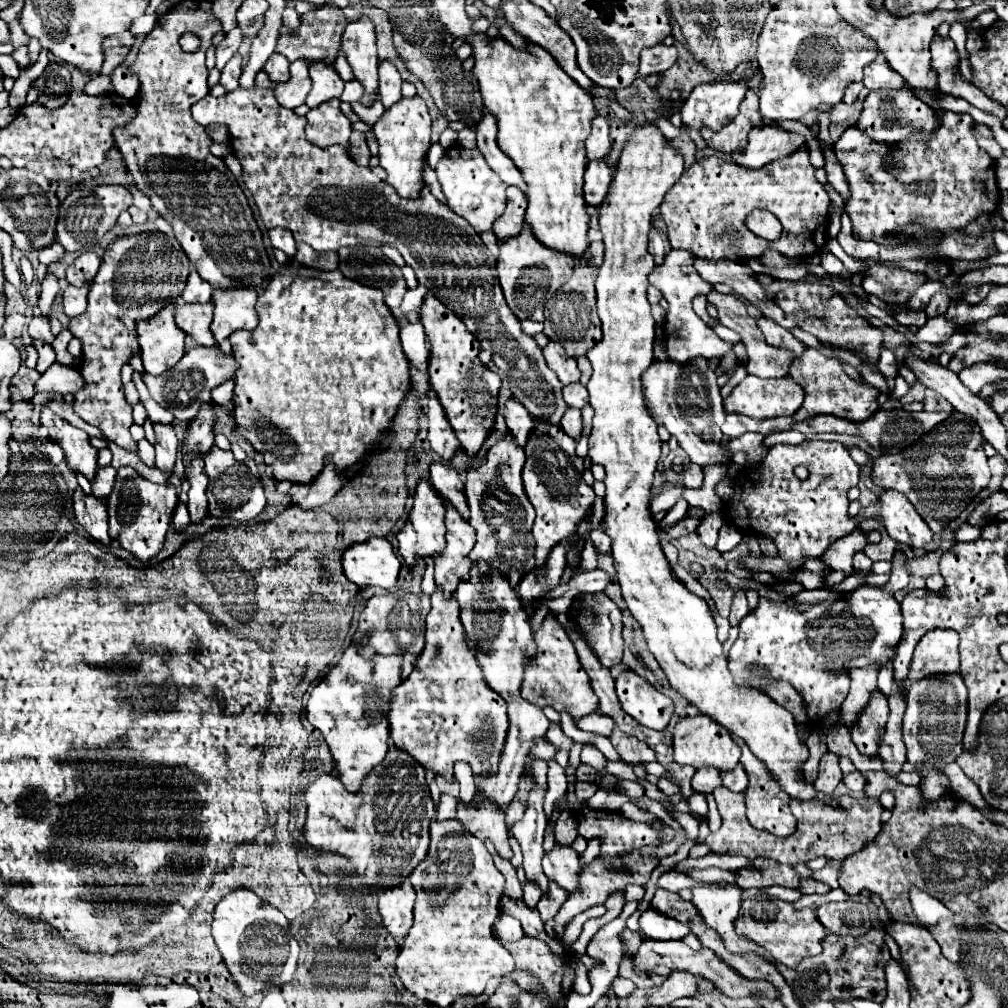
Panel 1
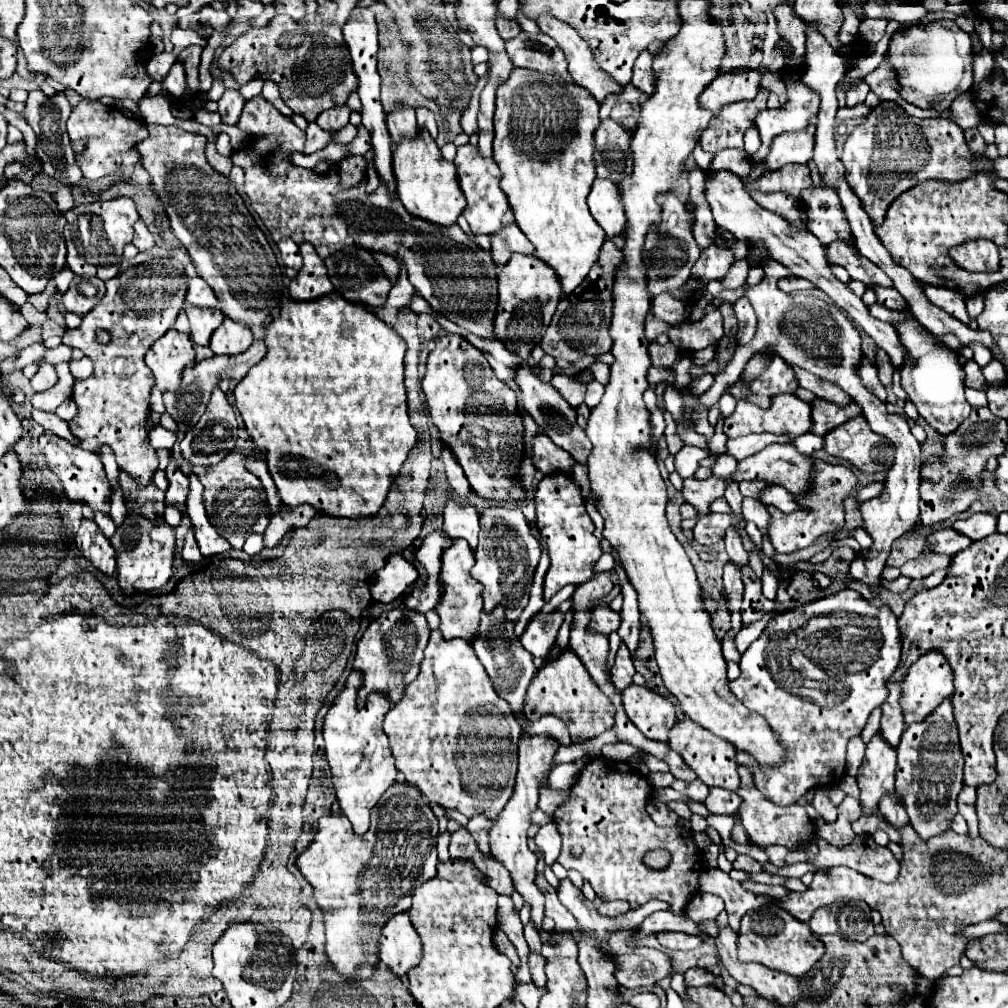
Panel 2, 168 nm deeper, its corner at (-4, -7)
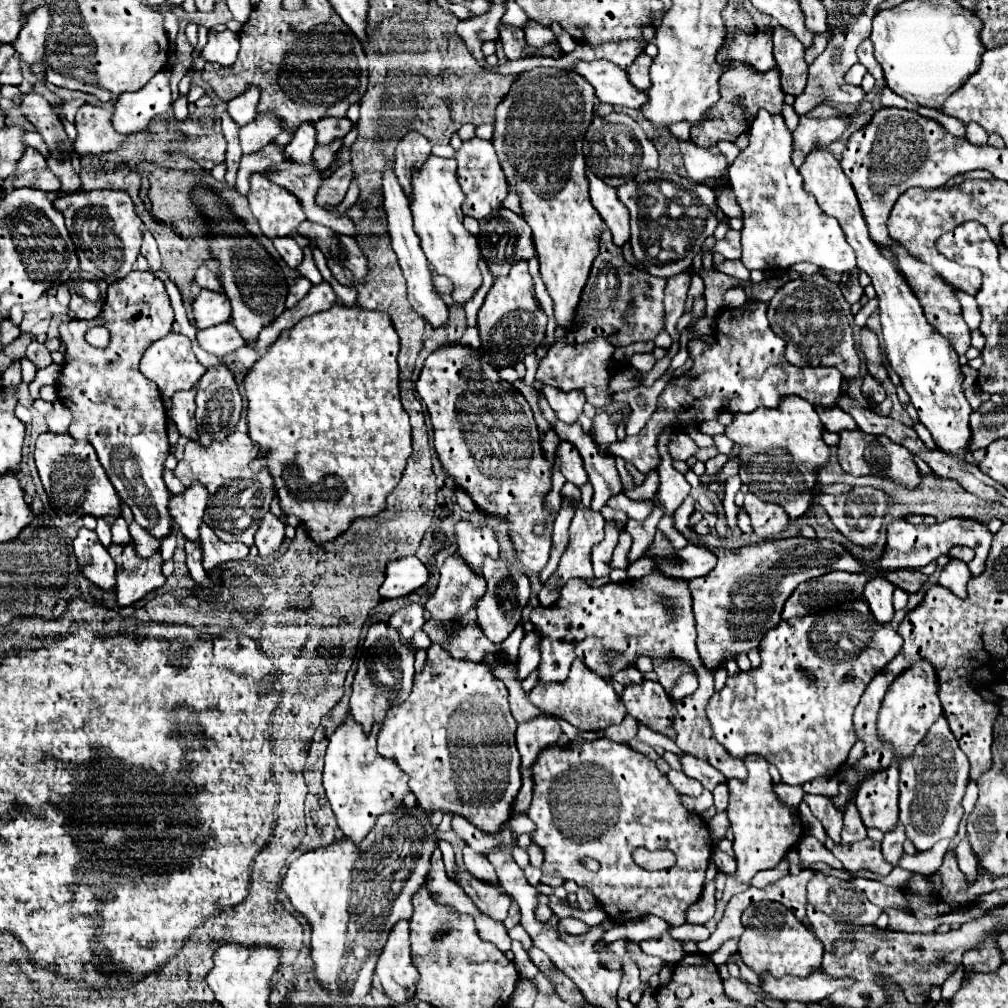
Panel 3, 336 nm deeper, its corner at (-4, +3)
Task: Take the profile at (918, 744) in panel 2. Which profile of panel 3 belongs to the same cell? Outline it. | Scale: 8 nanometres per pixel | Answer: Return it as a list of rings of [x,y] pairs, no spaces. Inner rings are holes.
[[[942,716],[916,746],[912,756],[900,758],[900,822],[906,826],[906,836],[912,840],[918,852],[930,850],[938,840],[952,838],[958,832],[962,818],[962,796],[968,784],[968,758],[958,748],[958,742],[948,728],[948,720]]]

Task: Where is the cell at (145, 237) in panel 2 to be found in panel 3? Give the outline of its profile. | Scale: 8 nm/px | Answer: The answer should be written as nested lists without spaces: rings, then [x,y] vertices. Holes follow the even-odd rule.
[[[144,232],[140,252],[142,252],[142,256],[148,260],[150,270],[152,270],[152,272],[158,272],[158,270],[160,270],[160,254],[158,254],[156,240],[154,240],[154,236],[152,236],[150,232]]]

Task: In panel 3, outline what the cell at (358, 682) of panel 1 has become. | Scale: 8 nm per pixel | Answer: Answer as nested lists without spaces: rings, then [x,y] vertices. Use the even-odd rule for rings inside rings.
[[[352,714],[336,728],[326,750],[324,764],[324,788],[326,798],[332,804],[338,826],[354,844],[372,830],[376,816],[392,812],[408,792],[408,776],[400,772],[396,760],[384,758],[376,750],[376,734],[372,728],[370,734],[364,734],[364,728],[352,720]]]

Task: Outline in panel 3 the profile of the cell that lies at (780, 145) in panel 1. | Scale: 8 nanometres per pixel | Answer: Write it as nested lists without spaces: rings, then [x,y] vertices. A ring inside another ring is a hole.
[[[818,104],[808,114],[800,116],[800,124],[794,130],[794,148],[804,154],[812,152],[812,148],[826,148],[832,140],[840,138],[848,124],[846,116],[840,116],[838,110],[826,104]]]

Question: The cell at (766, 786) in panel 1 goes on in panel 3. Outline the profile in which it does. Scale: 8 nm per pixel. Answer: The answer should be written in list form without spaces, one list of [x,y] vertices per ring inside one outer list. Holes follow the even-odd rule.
[[[748,756],[744,764],[748,778],[730,780],[728,806],[730,826],[734,830],[734,854],[738,860],[738,882],[750,882],[758,870],[776,868],[782,856],[804,836],[804,822],[798,808],[786,806],[774,792],[772,778],[768,774],[768,762],[762,756]]]

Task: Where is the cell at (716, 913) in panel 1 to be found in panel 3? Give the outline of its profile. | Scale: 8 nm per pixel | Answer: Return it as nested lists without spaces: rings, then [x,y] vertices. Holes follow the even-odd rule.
[[[764,972],[764,976],[760,976],[760,988],[764,994],[782,1000],[782,1002],[820,1002],[826,996],[830,996],[832,992],[836,992],[838,988],[846,988],[852,984],[852,978],[832,978],[818,972],[812,972],[812,976],[806,978],[798,978],[798,976],[784,976],[784,978],[774,978],[768,976],[768,972]]]

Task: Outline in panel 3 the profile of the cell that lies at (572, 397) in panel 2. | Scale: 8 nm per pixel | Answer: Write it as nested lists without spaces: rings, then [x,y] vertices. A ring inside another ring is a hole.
[[[542,386],[542,394],[546,396],[550,408],[556,412],[560,420],[572,424],[578,420],[584,406],[584,392],[560,392],[552,386]]]

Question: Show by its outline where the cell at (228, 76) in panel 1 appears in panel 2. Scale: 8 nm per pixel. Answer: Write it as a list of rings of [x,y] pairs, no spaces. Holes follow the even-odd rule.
[[[226,90],[224,96],[218,100],[218,110],[224,124],[236,124],[244,108],[244,100],[240,98],[238,90]]]

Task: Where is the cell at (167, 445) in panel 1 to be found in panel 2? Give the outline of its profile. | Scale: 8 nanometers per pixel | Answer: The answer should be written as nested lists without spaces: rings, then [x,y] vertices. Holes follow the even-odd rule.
[[[170,458],[170,466],[166,468],[166,476],[170,482],[170,488],[166,492],[166,504],[176,506],[182,514],[186,514],[186,498],[188,498],[190,482],[188,482],[188,476],[178,470],[178,464],[174,458]]]

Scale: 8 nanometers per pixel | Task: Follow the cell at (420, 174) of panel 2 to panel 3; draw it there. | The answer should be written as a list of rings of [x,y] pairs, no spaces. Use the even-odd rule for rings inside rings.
[[[430,154],[420,168],[412,168],[412,216],[414,216],[414,230],[422,240],[422,250],[432,264],[434,272],[448,276],[454,282],[452,298],[456,304],[464,306],[474,292],[482,284],[478,262],[478,240],[462,226],[462,202],[464,192],[460,182],[456,180],[456,160],[454,158],[440,158]]]

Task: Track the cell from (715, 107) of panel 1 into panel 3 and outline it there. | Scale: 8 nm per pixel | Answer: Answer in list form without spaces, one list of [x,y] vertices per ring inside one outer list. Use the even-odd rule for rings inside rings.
[[[738,32],[732,44],[724,44],[718,56],[718,64],[722,70],[728,70],[732,62],[744,60],[744,64],[752,64],[756,72],[768,72],[776,66],[774,60],[774,46],[772,46],[772,34],[766,32]]]

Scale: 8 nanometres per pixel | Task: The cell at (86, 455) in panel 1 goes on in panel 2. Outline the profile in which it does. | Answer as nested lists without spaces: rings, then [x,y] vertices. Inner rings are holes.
[[[42,434],[38,444],[40,444],[40,452],[46,458],[46,468],[52,470],[60,478],[62,488],[64,488],[64,496],[70,502],[86,502],[94,510],[100,510],[104,514],[110,512],[112,490],[110,490],[110,484],[108,484],[108,478],[106,478],[106,472],[104,472],[104,466],[102,466],[102,460],[98,454],[80,450],[78,446],[62,440],[54,434]]]

